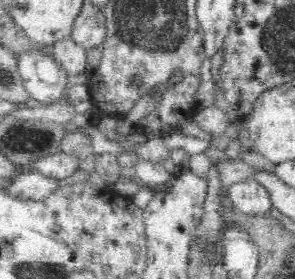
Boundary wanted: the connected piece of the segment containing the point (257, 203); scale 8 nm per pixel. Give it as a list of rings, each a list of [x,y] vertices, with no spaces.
[[[252,176],[247,180],[230,185],[224,190],[224,194],[230,197],[235,207],[242,209],[244,213],[254,213],[254,211],[268,211],[271,196],[257,179]]]

